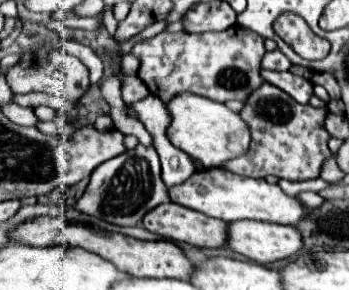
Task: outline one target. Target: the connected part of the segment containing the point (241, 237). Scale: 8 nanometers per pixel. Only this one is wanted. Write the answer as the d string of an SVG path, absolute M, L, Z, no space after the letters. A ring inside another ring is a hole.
M238 220L228 223L228 249L256 263L272 263L294 255L302 247L300 233L290 225Z

